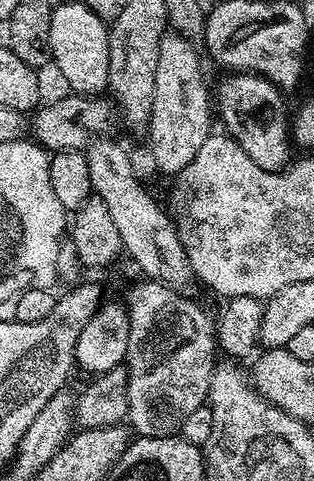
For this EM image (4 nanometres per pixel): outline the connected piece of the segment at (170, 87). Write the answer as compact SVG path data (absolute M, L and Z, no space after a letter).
M163 35L160 58L156 58L156 90L152 90L150 115L150 156L154 164L170 178L178 175L200 151L200 146L212 134L212 96L206 93L206 80L202 77L202 64L193 43L185 36Z

